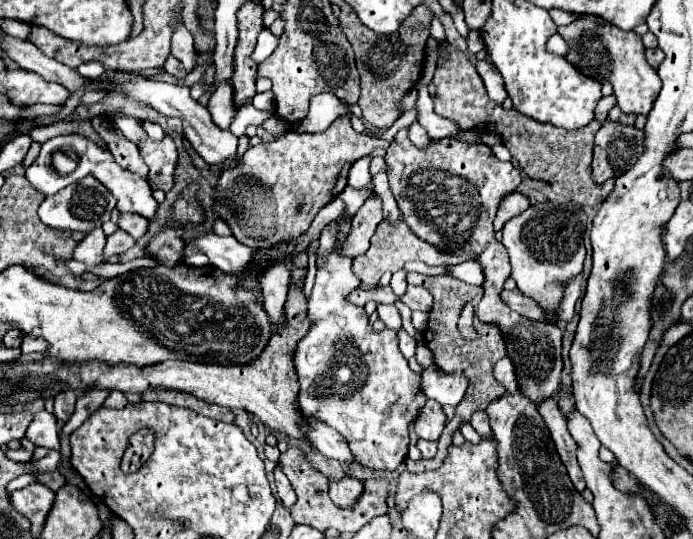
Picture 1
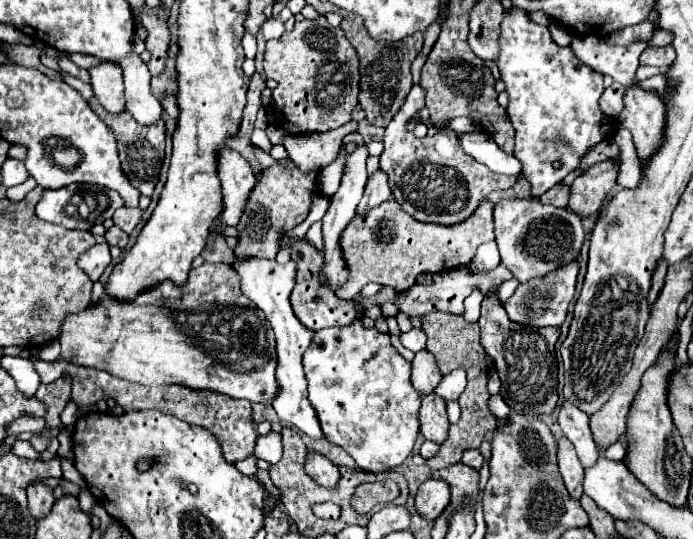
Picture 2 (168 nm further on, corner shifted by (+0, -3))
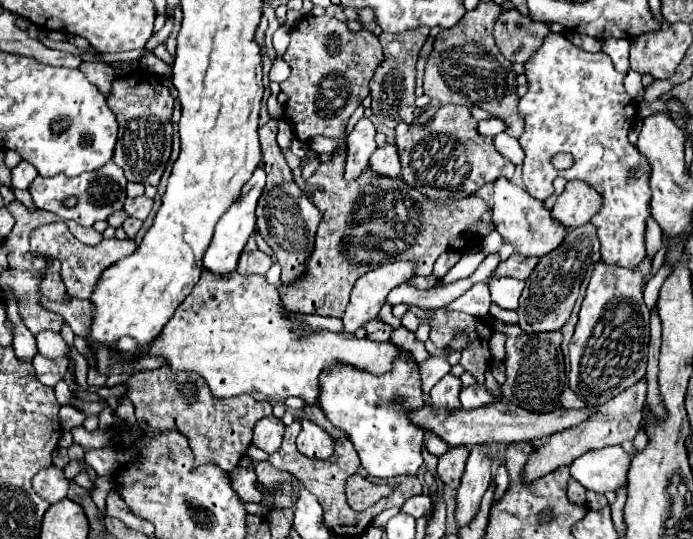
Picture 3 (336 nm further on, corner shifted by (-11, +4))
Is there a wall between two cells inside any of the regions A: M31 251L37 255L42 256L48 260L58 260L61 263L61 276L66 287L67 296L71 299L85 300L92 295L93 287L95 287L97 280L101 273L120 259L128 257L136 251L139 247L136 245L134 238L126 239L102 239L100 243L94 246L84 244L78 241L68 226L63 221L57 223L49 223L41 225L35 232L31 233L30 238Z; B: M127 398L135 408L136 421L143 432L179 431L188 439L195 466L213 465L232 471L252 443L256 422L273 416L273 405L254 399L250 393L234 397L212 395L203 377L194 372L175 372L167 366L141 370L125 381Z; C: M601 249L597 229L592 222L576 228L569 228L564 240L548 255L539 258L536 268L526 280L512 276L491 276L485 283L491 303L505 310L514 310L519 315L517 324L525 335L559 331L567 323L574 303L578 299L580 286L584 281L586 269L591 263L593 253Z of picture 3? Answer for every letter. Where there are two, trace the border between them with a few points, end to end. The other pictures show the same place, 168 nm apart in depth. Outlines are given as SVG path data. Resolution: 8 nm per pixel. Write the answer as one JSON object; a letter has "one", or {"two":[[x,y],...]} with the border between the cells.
{"A":"one","B":"one","C":{"two":[[525,280],[518,300],[517,311]]}}

